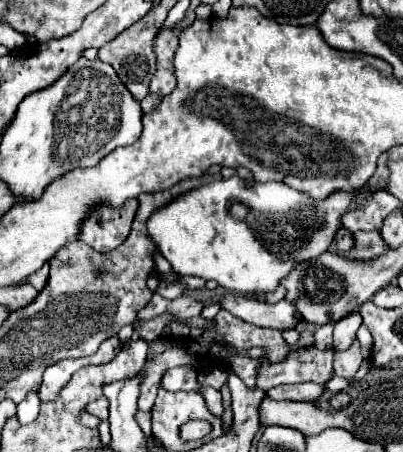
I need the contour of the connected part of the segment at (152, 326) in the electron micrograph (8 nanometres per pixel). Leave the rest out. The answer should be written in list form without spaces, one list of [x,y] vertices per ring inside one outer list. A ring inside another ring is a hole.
[[[161,315],[161,317],[157,317],[157,319],[143,321],[141,327],[139,327],[139,335],[141,335],[141,339],[145,339],[145,341],[153,341],[155,337],[159,337],[159,335],[167,329],[167,323],[169,323],[169,321],[173,321],[173,317],[169,317],[169,315]]]

